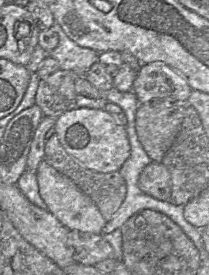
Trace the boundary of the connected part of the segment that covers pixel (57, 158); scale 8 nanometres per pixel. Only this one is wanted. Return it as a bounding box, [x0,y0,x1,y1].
[44,132,126,221]

